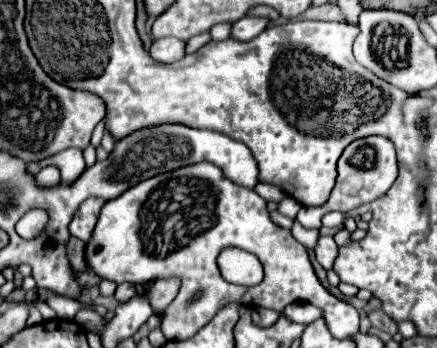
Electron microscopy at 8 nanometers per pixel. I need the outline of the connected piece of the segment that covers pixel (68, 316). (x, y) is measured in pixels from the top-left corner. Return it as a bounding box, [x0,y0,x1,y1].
[45,296,89,320]

